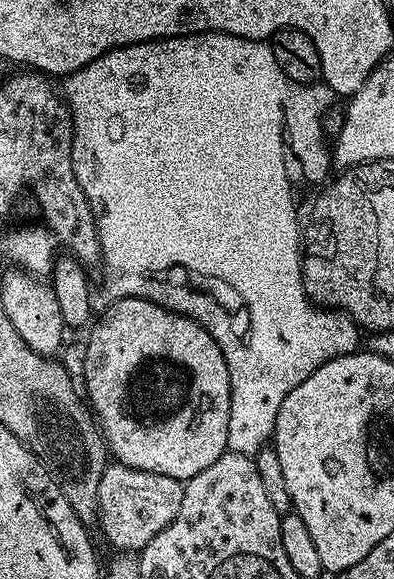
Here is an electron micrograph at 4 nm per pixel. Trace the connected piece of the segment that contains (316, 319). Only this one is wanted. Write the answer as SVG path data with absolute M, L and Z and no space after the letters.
M193 33L187 37L164 37L160 41L145 41L144 43L136 43L135 45L125 45L119 49L108 51L104 55L100 55L100 59L96 59L92 63L88 63L84 67L80 67L75 73L69 74L65 78L64 96L66 104L70 107L72 115L72 123L74 124L74 138L72 139L72 171L76 175L76 183L80 183L80 187L86 193L86 197L90 201L90 206L94 212L94 220L98 223L98 242L102 245L100 254L101 260L106 260L106 293L107 298L117 299L119 297L144 297L146 296L152 303L156 303L165 309L171 309L174 313L179 313L185 317L191 317L196 323L200 323L200 327L204 327L204 331L208 331L208 335L212 335L212 339L216 339L216 343L220 347L220 351L224 355L224 363L228 363L228 375L230 376L230 388L232 396L230 399L230 414L228 415L228 443L227 450L231 453L239 453L245 457L253 457L259 450L265 448L267 443L273 438L274 428L276 427L276 415L280 411L280 403L284 403L284 399L292 390L300 385L304 379L308 379L308 375L312 375L312 371L316 371L324 363L328 363L337 357L343 357L349 353L359 352L358 333L360 334L360 326L357 325L350 316L343 313L341 308L319 307L315 302L306 298L303 288L299 287L296 282L296 276L302 268L303 251L296 243L296 235L298 229L302 226L298 221L298 212L302 208L299 207L298 201L302 201L302 189L310 189L310 181L328 181L328 178L322 174L322 152L328 148L328 141L322 138L322 117L318 113L306 113L304 120L310 123L310 137L302 137L302 153L318 153L318 161L310 161L310 169L302 169L302 153L294 153L294 169L286 169L286 177L294 177L294 202L289 201L281 189L281 184L278 180L278 167L283 153L283 148L280 147L280 142L277 139L280 132L282 121L287 117L290 108L298 109L302 105L302 97L292 88L292 82L286 77L286 72L280 67L280 63L276 63L276 55L270 50L269 44L266 41L253 41L252 39L244 39L236 35L228 35L227 33Z

